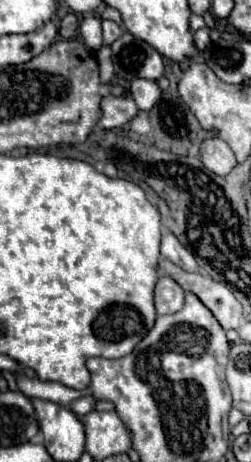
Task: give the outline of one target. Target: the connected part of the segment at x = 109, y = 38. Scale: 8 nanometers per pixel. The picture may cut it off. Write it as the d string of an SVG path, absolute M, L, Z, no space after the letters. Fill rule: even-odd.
M103 20L103 44L105 44L105 46L111 46L121 34L123 34L123 32L121 32L119 24L115 24L115 22L111 22L111 20Z

